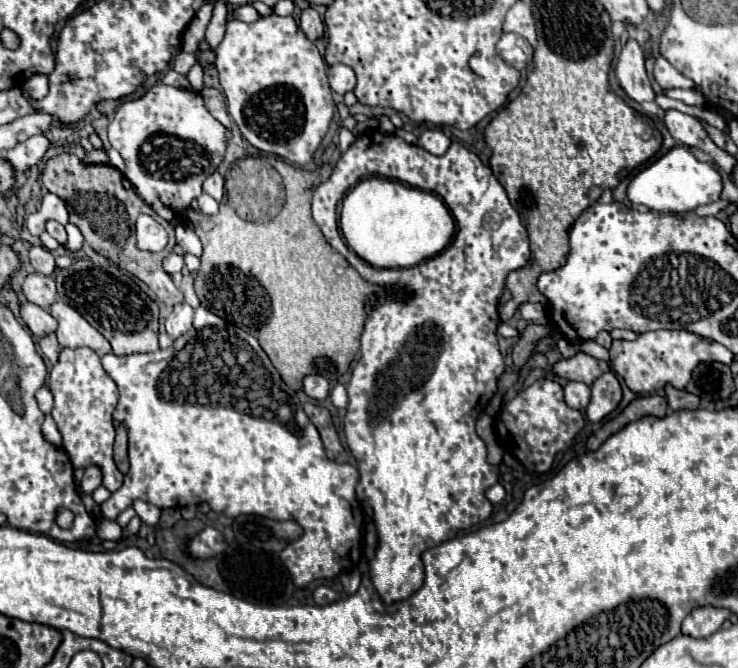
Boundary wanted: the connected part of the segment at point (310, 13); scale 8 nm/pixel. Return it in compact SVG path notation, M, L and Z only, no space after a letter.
M305 8L303 14L301 14L301 30L305 32L305 36L315 42L317 38L323 36L323 22L319 18L319 14L313 10L313 8Z

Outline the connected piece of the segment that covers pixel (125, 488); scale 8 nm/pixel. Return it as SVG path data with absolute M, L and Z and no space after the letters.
M201 304L199 308L195 308L193 326L175 340L175 346L169 346L167 350L157 350L157 352L151 352L151 354L131 354L131 356L107 354L107 356L103 356L101 362L103 362L105 372L113 378L113 382L119 388L119 402L115 406L113 418L119 420L127 428L129 464L131 464L123 486L117 492L113 492L109 500L105 500L101 504L101 512L103 512L105 518L115 520L135 500L143 500L143 502L155 504L157 508L175 508L175 504L177 506L187 506L187 504L207 502L213 512L225 512L225 516L231 516L231 518L241 516L241 514L257 514L257 516L277 518L277 520L295 520L297 524L301 524L305 534L299 540L293 541L281 552L281 562L289 570L293 584L299 586L299 588L307 586L317 578L335 578L337 574L346 572L347 568L355 568L357 566L359 556L361 556L361 550L359 550L361 516L355 516L355 512L357 512L355 486L357 486L359 472L351 464L337 464L337 462L325 458L325 450L323 450L323 444L321 444L317 428L305 416L297 394L293 394L293 390L281 380L279 372L275 370L275 366L271 364L271 360L267 358L267 354L263 352L263 348L259 346L255 336L251 336L245 330L241 330L241 328L229 324L227 320L215 316L211 310L207 310L207 306Z

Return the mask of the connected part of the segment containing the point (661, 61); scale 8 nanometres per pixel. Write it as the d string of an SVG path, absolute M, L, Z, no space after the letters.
M659 56L655 60L655 68L653 68L653 76L657 80L657 84L667 90L667 88L695 88L691 78L685 78L681 72L677 72L663 56Z

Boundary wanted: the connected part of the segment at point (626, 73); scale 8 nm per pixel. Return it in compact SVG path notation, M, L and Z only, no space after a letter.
M629 38L627 44L623 46L617 66L615 66L615 74L621 88L635 102L645 102L645 100L655 98L655 92L651 90L651 82L645 70L645 56L637 40Z

